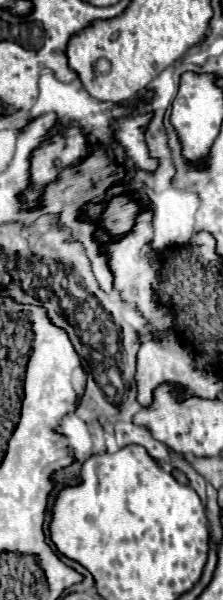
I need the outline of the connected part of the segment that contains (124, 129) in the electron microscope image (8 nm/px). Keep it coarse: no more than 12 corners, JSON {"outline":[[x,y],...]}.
{"outline":[[152,114],[122,118],[118,144],[136,168],[154,170],[144,130]]}

